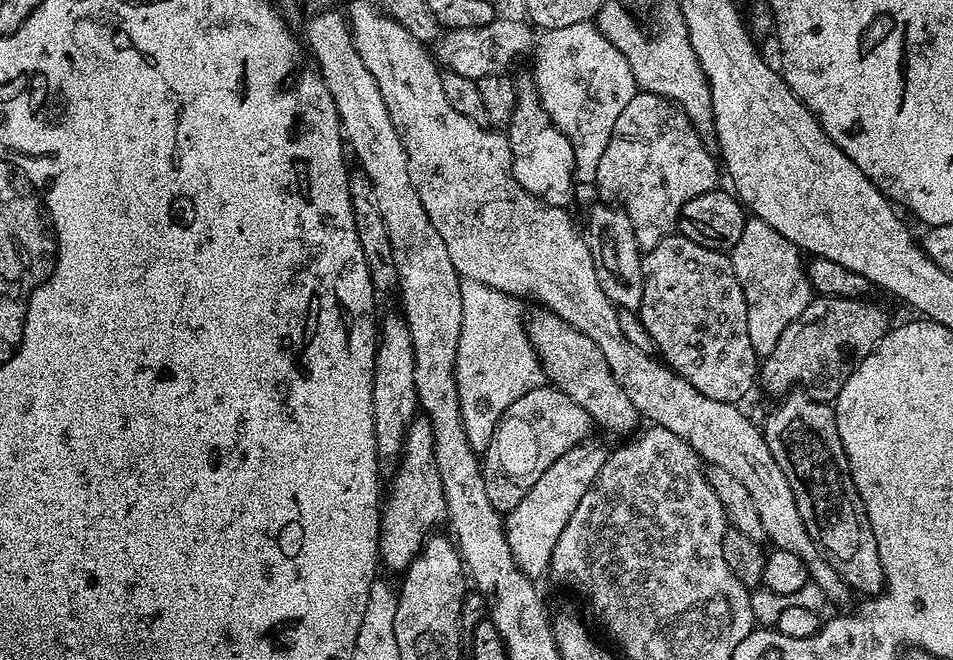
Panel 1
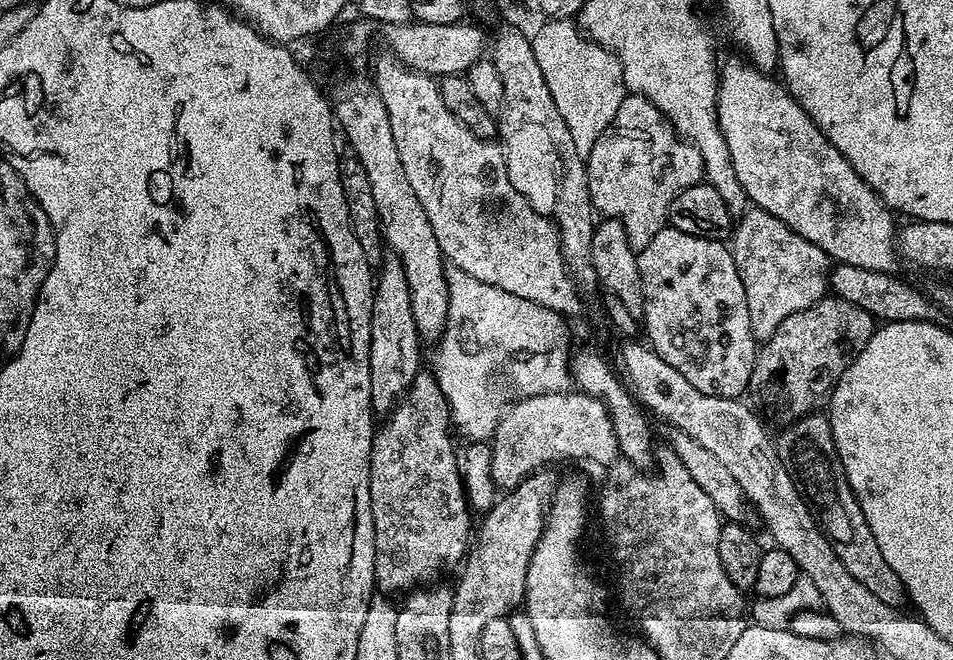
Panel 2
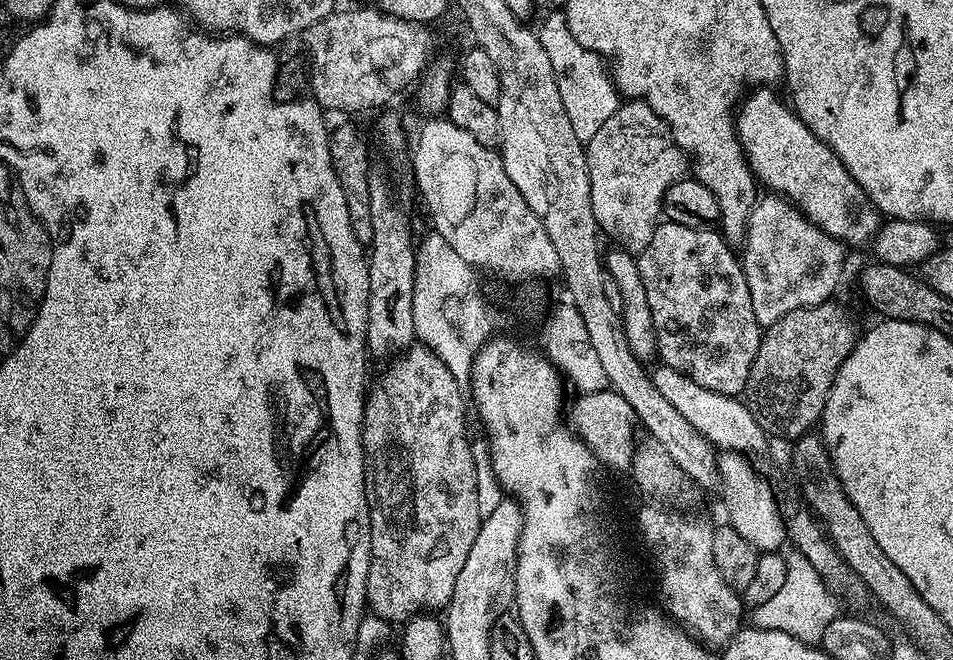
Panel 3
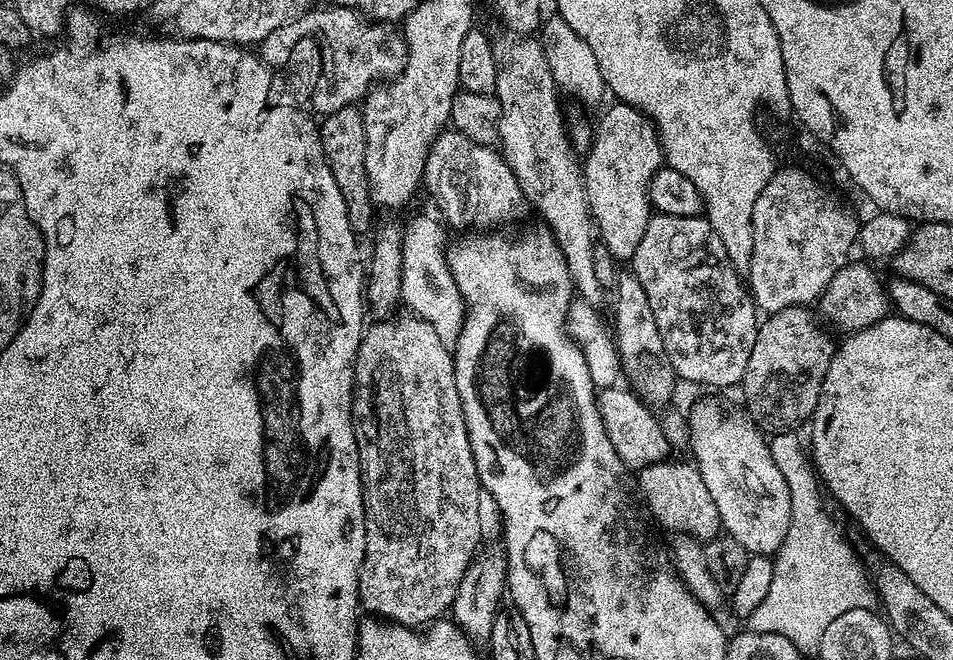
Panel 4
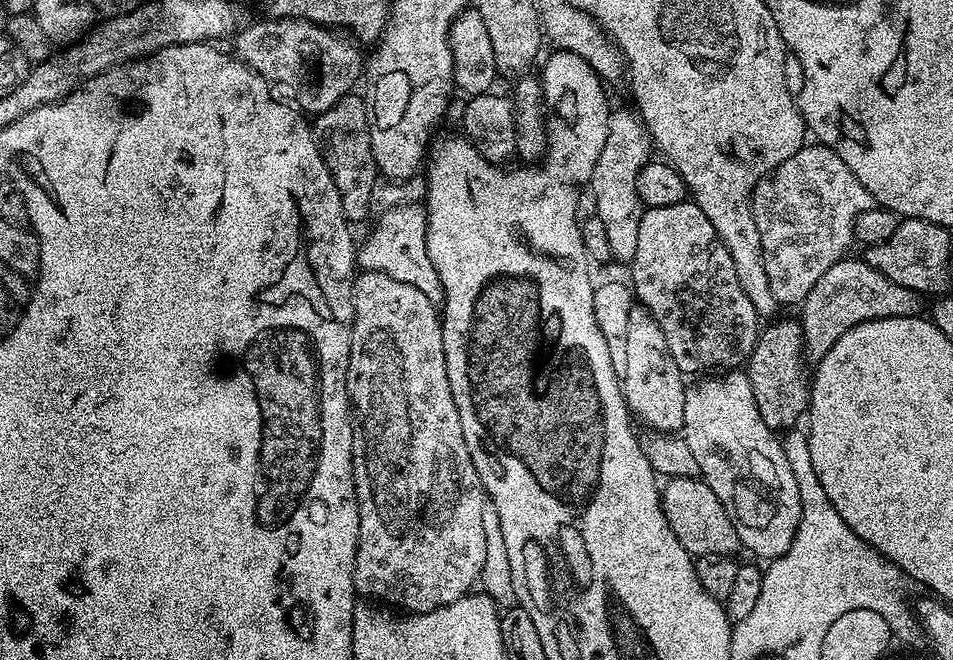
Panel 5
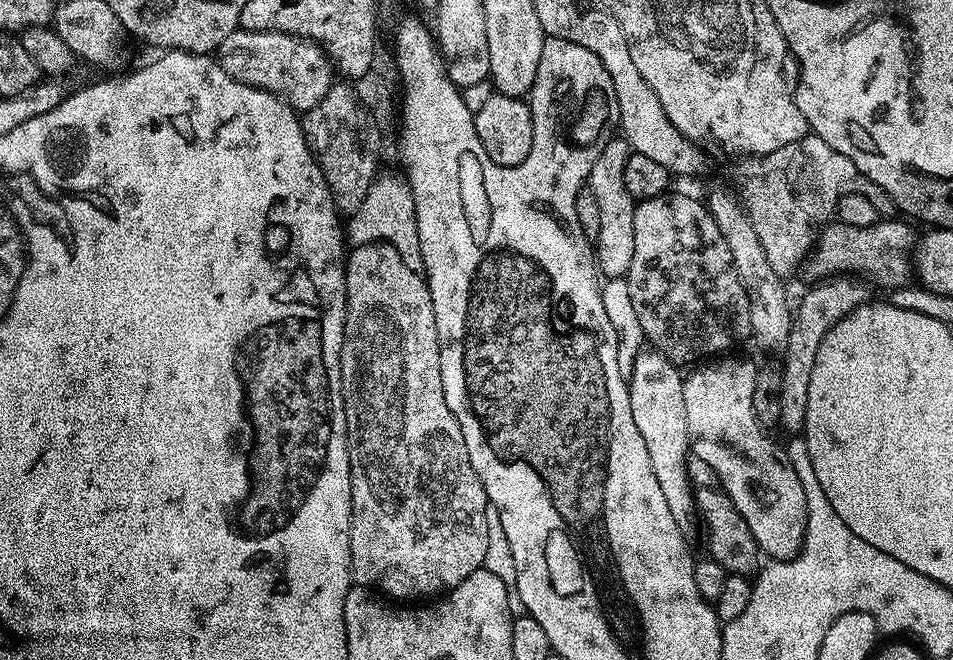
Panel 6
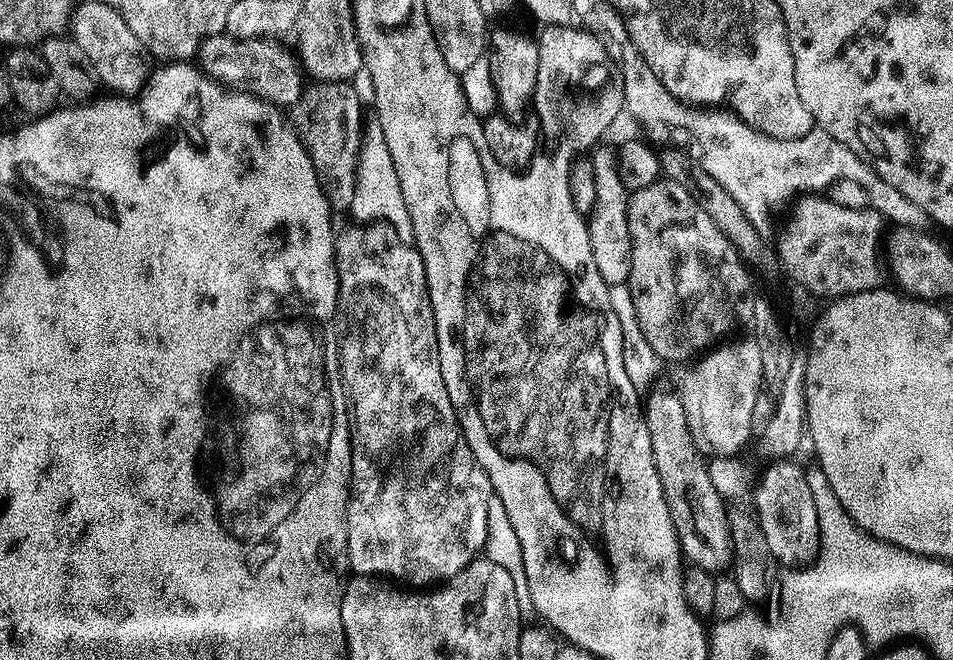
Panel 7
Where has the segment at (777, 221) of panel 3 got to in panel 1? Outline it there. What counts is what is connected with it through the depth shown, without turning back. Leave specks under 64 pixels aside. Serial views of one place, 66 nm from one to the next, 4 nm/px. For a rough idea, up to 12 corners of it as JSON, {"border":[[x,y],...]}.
{"border":[[745,219],[730,253],[746,330],[769,356],[814,299],[806,260]]}

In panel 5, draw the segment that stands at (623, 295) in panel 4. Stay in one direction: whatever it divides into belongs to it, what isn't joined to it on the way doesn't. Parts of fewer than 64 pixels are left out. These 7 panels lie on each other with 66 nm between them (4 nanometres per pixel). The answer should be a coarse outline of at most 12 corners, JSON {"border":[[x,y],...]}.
{"border":[[647,308],[630,310],[622,391],[653,433],[684,427],[686,376]]}

